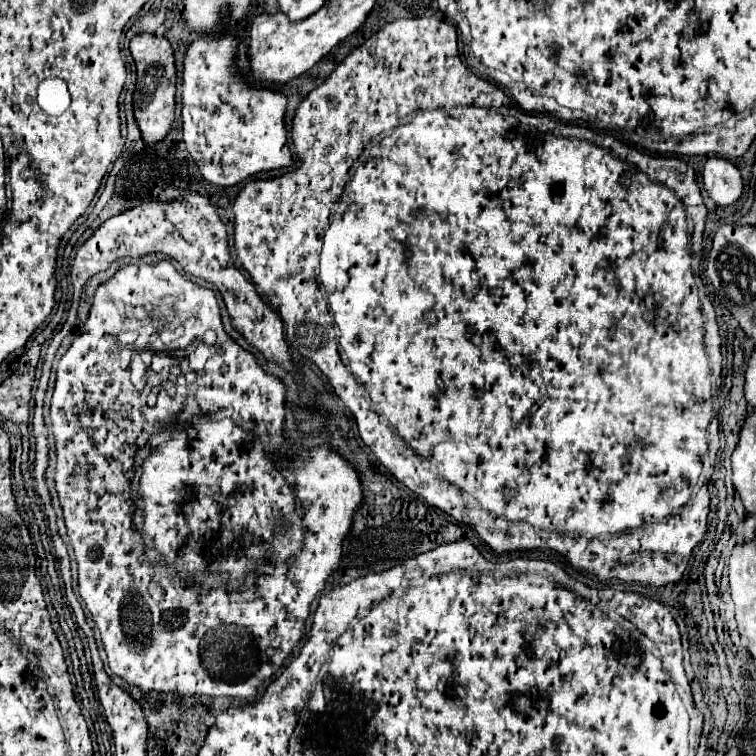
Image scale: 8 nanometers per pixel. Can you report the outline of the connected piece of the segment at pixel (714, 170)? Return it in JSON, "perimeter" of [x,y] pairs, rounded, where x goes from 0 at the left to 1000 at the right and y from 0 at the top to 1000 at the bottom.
{"perimeter":[[[937,209],[929,225],[929,241],[950,272],[971,270],[981,257],[981,233],[960,209]]]}

